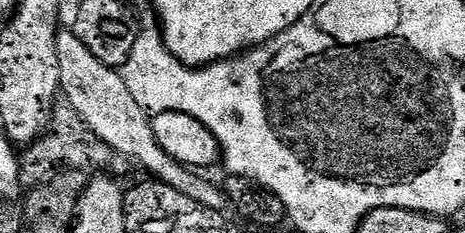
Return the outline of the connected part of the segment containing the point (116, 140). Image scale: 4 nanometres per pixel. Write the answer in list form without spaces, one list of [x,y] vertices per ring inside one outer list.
[[[63,29],[59,32],[59,68],[63,78],[61,91],[65,99],[67,95],[66,102],[93,129],[93,133],[101,137],[101,141],[115,150],[116,155],[124,160],[133,159],[140,163],[151,174],[148,176],[177,189],[179,193],[185,193],[185,197],[193,197],[193,201],[209,209],[222,212],[228,210],[229,200],[224,188],[219,183],[202,179],[198,170],[183,166],[161,147],[151,128],[148,112],[137,105],[122,74],[116,68],[106,67],[101,61],[97,61],[97,57],[79,40],[74,30]]]

